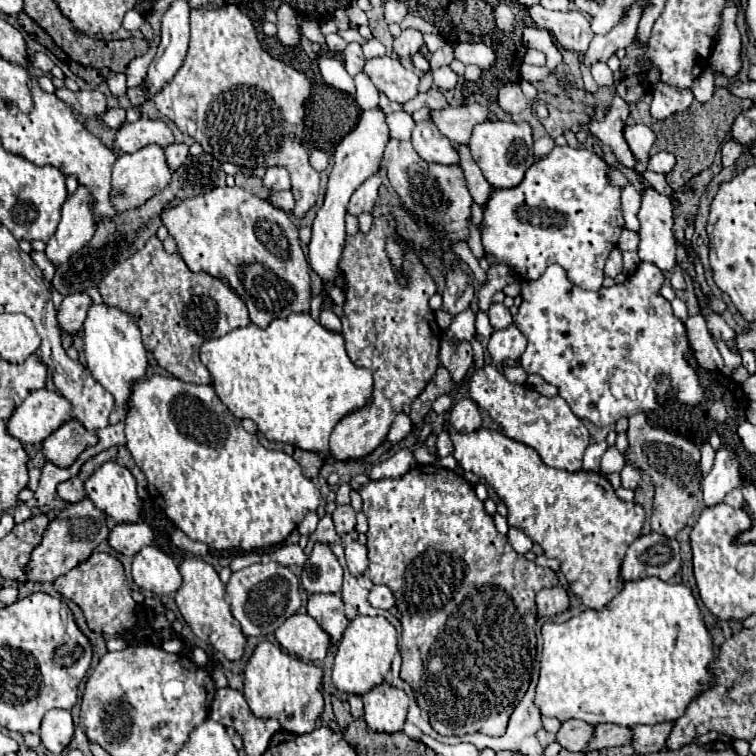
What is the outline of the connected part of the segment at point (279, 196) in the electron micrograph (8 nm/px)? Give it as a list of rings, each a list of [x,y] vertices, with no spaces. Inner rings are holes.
[[[280,191],[280,193],[270,193],[268,203],[282,209],[282,211],[292,211],[294,207],[294,197],[290,191]]]

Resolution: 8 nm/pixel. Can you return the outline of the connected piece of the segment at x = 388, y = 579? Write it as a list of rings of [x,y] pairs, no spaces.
[[[416,465],[404,477],[370,481],[368,485],[364,485],[360,489],[360,497],[364,501],[362,511],[368,517],[368,525],[370,525],[370,529],[366,533],[366,537],[368,537],[366,545],[368,545],[368,557],[370,557],[370,567],[366,571],[366,577],[374,585],[390,587],[390,591],[394,593],[396,609],[400,611],[398,619],[402,623],[402,645],[400,645],[402,671],[400,671],[400,677],[412,687],[418,707],[424,713],[428,713],[430,725],[438,735],[446,735],[446,737],[450,737],[450,735],[462,737],[466,733],[484,733],[490,737],[504,735],[508,719],[512,715],[512,709],[524,697],[524,693],[530,685],[530,679],[532,679],[532,665],[534,665],[534,657],[536,657],[536,635],[534,635],[536,603],[534,603],[534,595],[540,589],[556,587],[558,585],[556,573],[552,569],[538,567],[534,561],[524,559],[524,555],[518,555],[510,547],[508,539],[496,531],[494,521],[484,511],[484,503],[476,497],[474,487],[464,477],[456,475],[450,469],[442,469],[442,467],[434,467],[434,465]]]

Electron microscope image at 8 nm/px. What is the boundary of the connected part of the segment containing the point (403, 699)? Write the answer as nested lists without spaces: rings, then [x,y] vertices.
[[[382,683],[368,691],[366,695],[362,695],[362,701],[368,729],[376,733],[402,731],[408,713],[408,697],[402,689]]]

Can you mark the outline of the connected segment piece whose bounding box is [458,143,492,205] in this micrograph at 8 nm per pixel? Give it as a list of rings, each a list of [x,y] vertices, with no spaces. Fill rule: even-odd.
[[[460,143],[458,145],[458,153],[460,153],[460,167],[464,169],[464,177],[468,181],[468,191],[472,193],[472,199],[478,203],[478,205],[484,205],[490,197],[490,191],[492,187],[488,185],[488,181],[484,179],[480,167],[476,165],[476,161],[472,159],[470,155],[470,147],[466,143]]]

